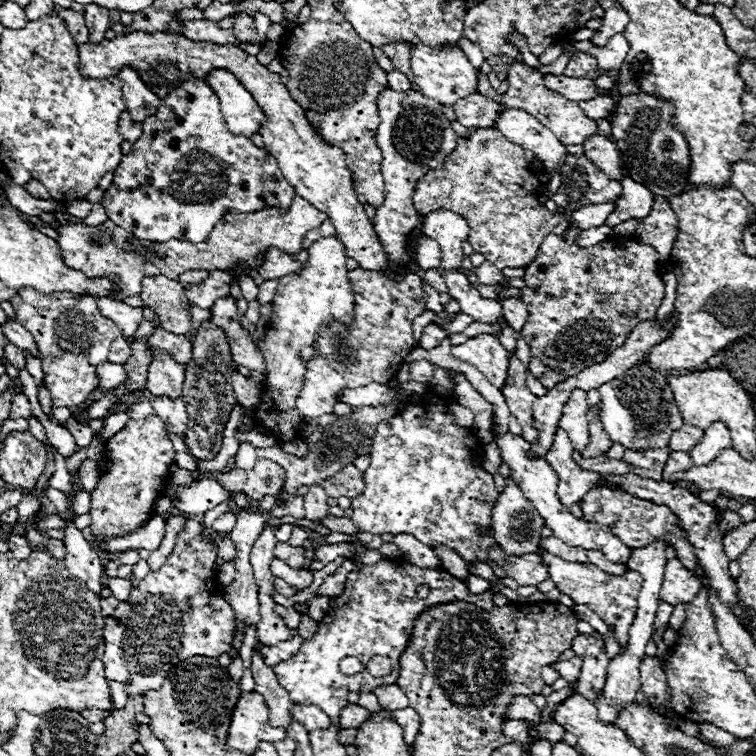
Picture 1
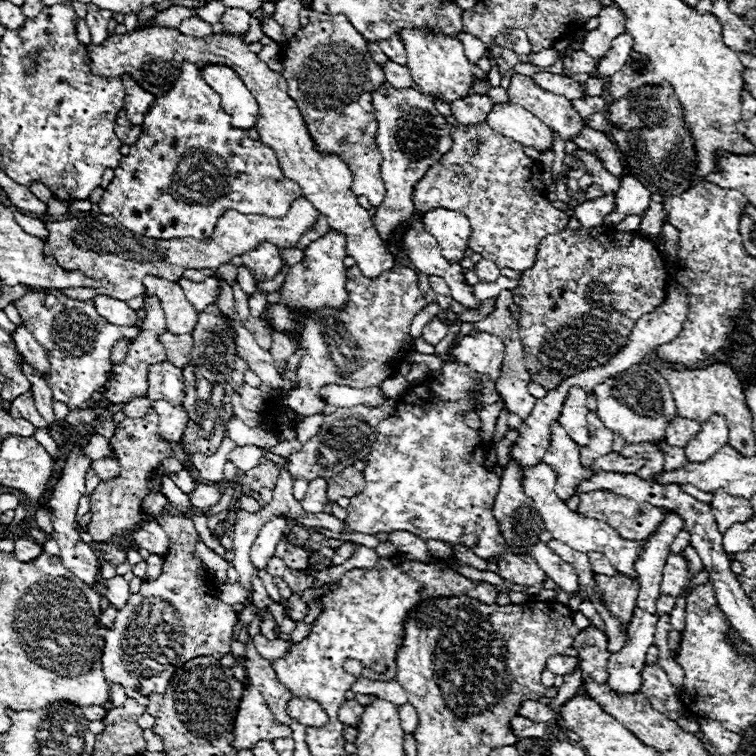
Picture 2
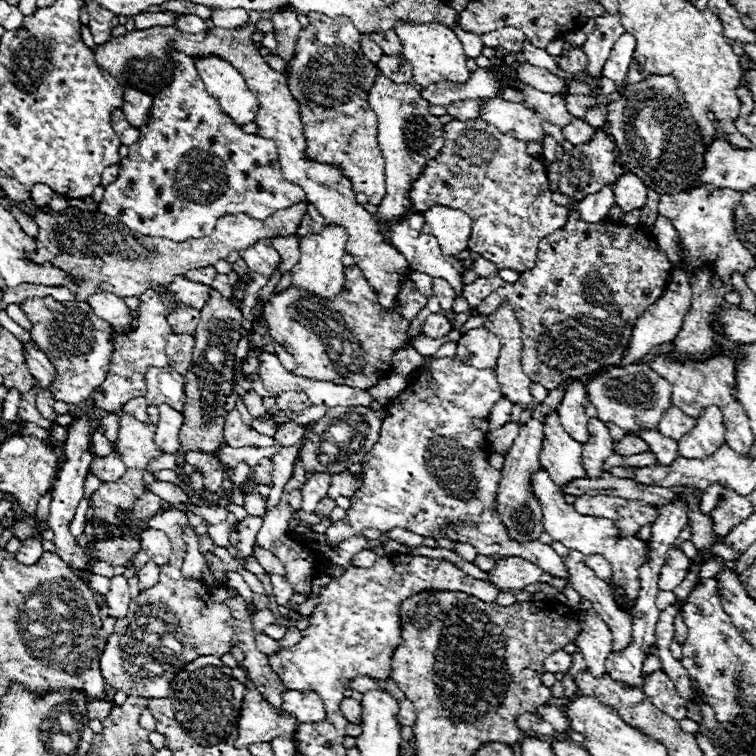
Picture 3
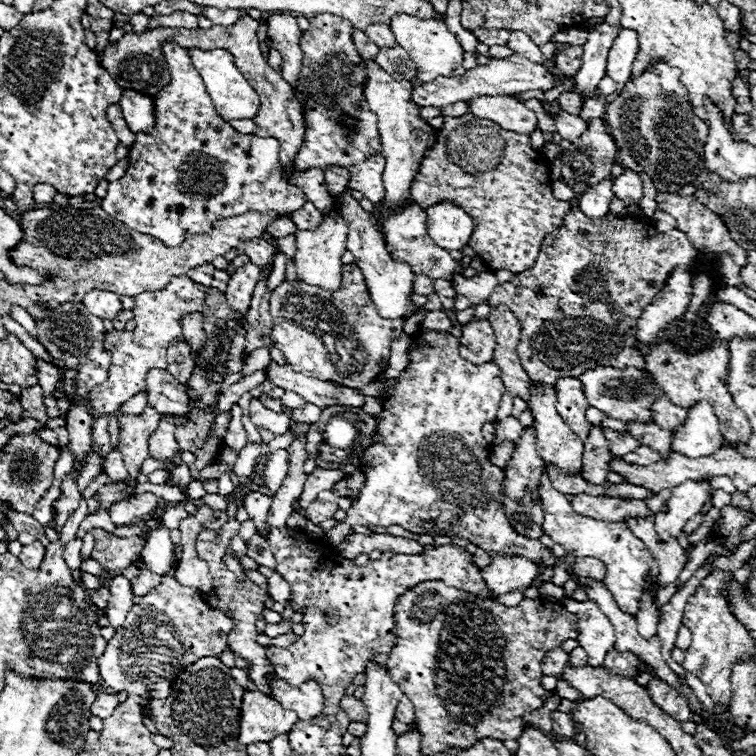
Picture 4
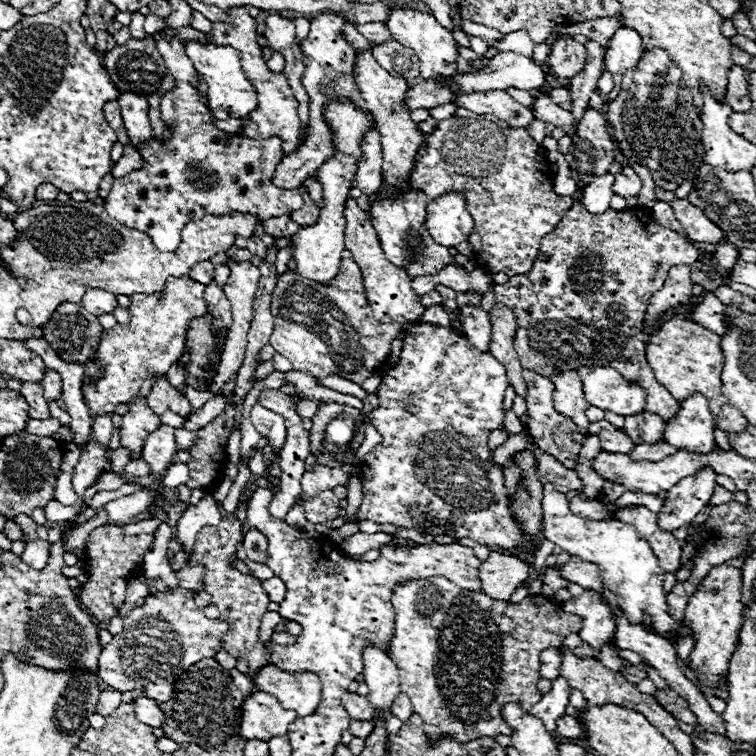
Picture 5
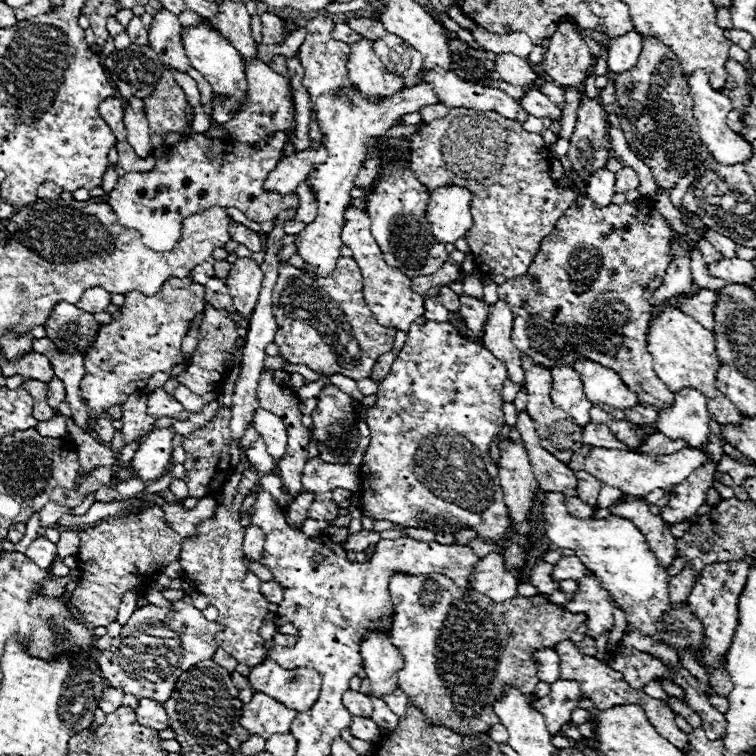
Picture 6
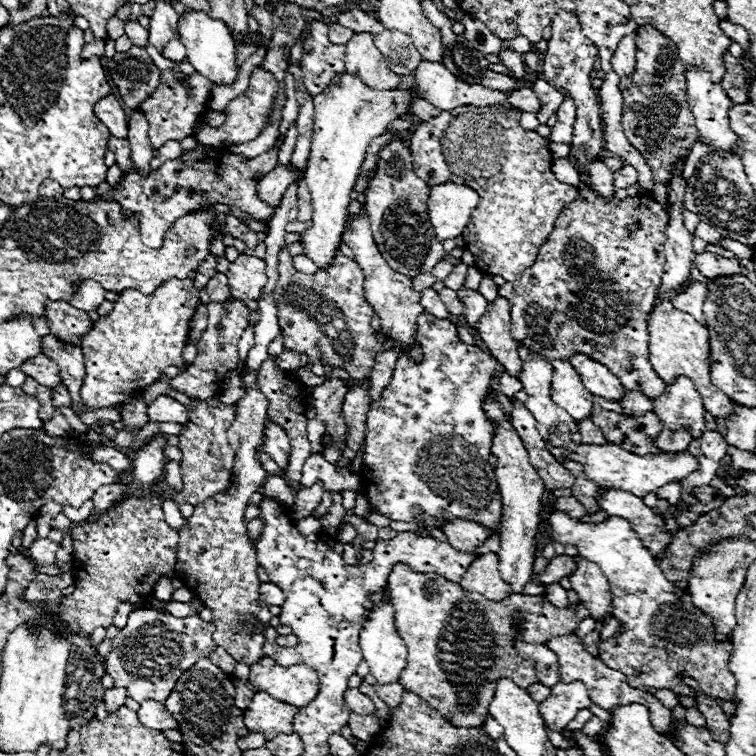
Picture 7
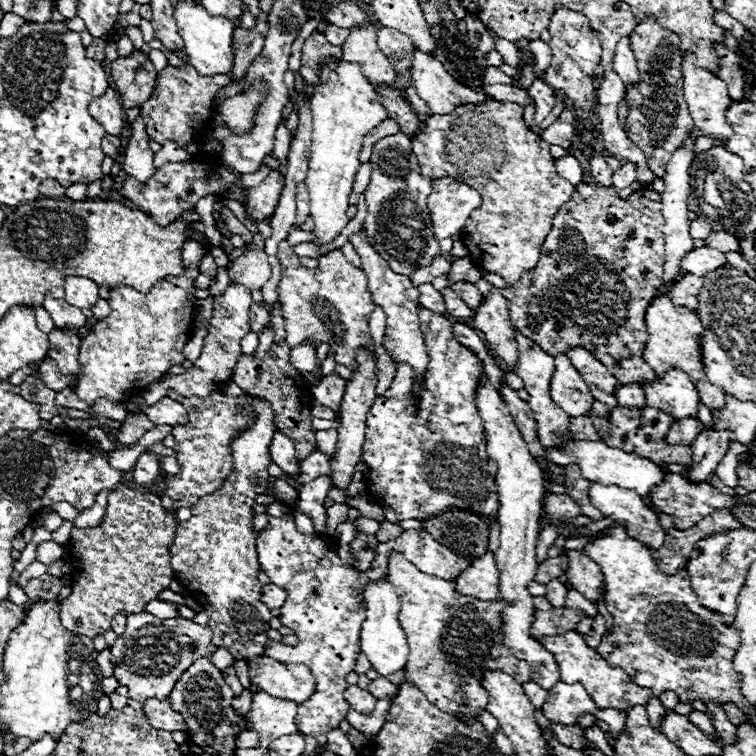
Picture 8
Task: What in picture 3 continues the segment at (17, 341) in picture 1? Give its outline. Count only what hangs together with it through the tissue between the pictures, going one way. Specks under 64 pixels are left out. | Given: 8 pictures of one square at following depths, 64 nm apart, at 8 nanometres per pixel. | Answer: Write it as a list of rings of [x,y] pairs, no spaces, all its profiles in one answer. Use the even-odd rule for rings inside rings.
[[[24,344],[26,348],[26,358],[28,358],[28,366],[30,366],[30,374],[40,382],[42,388],[50,388],[52,378],[56,376],[56,368],[52,366],[52,362],[48,360],[48,356],[32,344]]]

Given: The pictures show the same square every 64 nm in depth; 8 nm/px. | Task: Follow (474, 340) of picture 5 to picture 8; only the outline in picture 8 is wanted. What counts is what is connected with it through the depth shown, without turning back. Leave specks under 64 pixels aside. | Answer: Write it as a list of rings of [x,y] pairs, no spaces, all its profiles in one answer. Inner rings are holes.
[[[456,282],[456,284],[452,286],[452,290],[454,290],[472,310],[478,308],[480,302],[482,302],[482,294],[480,294],[478,288],[476,288],[474,284],[470,284],[470,282]]]

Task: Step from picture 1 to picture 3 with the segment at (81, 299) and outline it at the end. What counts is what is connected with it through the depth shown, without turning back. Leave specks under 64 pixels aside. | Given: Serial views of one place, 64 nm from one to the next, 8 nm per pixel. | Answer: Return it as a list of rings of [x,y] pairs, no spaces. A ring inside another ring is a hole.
[[[28,298],[22,306],[24,314],[32,322],[32,340],[48,354],[50,362],[56,366],[56,378],[50,384],[54,400],[66,404],[80,404],[90,398],[90,394],[106,380],[112,358],[110,324],[92,314],[86,302],[56,302],[52,298]]]

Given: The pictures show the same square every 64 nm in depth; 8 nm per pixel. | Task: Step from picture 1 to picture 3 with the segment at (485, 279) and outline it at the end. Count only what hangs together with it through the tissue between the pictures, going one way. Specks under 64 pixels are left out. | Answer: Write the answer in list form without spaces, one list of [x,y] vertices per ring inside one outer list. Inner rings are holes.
[[[476,258],[476,260],[472,262],[472,270],[474,270],[478,276],[484,276],[484,278],[490,278],[490,276],[496,276],[496,274],[498,274],[498,268],[496,268],[492,262],[484,260],[484,258]]]

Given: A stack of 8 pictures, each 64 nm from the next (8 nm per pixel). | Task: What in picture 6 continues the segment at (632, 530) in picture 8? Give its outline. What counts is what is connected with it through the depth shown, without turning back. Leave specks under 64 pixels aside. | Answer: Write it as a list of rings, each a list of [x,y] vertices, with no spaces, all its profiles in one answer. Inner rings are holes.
[[[618,498],[614,504],[608,506],[608,510],[614,516],[628,518],[644,534],[660,566],[664,568],[670,566],[670,562],[676,558],[676,538],[670,534],[670,528],[662,522],[662,518],[650,512],[648,504],[634,498],[628,498],[628,500]]]

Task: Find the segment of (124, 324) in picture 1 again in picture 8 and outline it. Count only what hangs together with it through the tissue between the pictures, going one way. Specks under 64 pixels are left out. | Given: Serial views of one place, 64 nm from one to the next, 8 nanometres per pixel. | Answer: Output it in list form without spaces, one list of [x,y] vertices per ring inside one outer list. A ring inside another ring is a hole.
[[[66,278],[64,300],[76,308],[92,308],[96,304],[98,286],[88,278]]]

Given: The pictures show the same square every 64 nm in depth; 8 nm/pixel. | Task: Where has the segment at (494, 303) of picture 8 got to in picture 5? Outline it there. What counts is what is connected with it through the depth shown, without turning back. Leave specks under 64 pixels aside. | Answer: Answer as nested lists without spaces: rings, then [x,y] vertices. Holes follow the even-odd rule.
[[[494,304],[494,308],[488,312],[490,324],[492,324],[492,336],[490,336],[490,354],[496,356],[500,364],[506,368],[508,382],[514,386],[518,396],[526,396],[526,382],[522,376],[522,364],[518,360],[518,354],[512,346],[514,334],[516,334],[516,316],[512,310],[504,304]]]

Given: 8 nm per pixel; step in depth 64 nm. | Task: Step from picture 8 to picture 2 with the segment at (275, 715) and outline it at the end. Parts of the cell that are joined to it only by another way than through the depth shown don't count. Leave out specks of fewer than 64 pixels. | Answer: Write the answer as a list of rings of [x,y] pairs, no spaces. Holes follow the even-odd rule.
[[[254,686],[246,688],[236,716],[232,746],[238,750],[250,750],[260,740],[288,738],[290,734],[290,726],[274,720],[274,714],[270,712],[262,694]]]

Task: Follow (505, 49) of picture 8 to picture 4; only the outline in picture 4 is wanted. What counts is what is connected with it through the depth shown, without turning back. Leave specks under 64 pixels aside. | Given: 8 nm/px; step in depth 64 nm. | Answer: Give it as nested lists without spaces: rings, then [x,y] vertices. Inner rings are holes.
[[[512,54],[508,58],[490,58],[488,64],[468,70],[464,78],[436,78],[436,82],[424,82],[412,90],[412,102],[418,106],[448,106],[458,100],[470,100],[474,96],[496,96],[496,94],[516,94],[526,90],[550,90],[554,88],[554,76],[540,64],[530,62],[522,54]]]

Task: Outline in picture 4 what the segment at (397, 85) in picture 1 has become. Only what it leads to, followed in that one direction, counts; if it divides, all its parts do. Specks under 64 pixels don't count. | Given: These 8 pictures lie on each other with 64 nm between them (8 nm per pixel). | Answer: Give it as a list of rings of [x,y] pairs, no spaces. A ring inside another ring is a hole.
[[[398,44],[394,48],[380,48],[374,60],[378,62],[378,66],[382,70],[386,70],[396,80],[410,82],[416,78],[416,64],[412,62],[410,54],[404,48],[400,48]]]

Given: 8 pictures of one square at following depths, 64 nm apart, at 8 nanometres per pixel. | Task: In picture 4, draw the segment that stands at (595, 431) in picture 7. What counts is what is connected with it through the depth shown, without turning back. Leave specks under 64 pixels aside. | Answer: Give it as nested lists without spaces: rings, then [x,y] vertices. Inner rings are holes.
[[[602,426],[602,430],[604,430],[604,436],[608,438],[608,448],[614,456],[624,456],[640,446],[640,442],[636,442],[628,432],[614,432],[604,426]]]

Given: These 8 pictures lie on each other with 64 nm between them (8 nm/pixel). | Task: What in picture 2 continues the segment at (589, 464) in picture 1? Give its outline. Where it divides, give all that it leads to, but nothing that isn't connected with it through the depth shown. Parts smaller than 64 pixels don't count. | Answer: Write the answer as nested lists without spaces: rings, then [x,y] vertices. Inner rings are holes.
[[[610,452],[610,454],[602,456],[602,458],[598,458],[594,462],[592,470],[594,472],[624,472],[624,474],[628,474],[628,472],[640,470],[644,466],[644,462],[646,462],[644,458],[624,458],[620,454]]]

